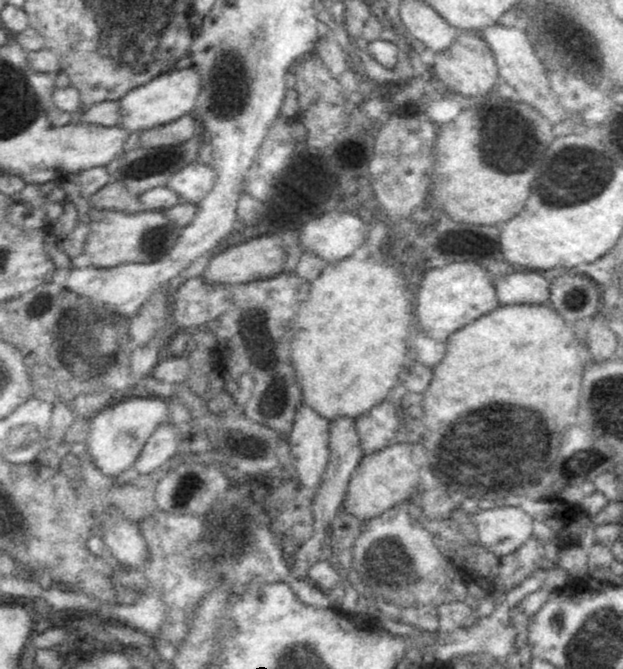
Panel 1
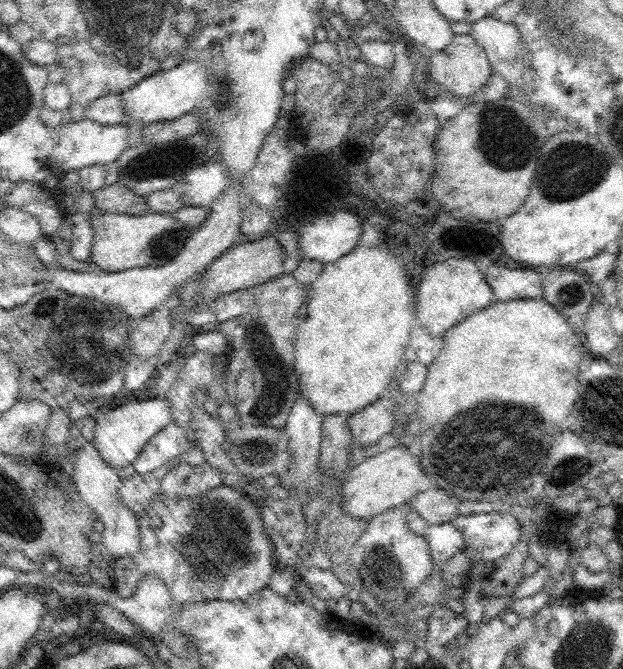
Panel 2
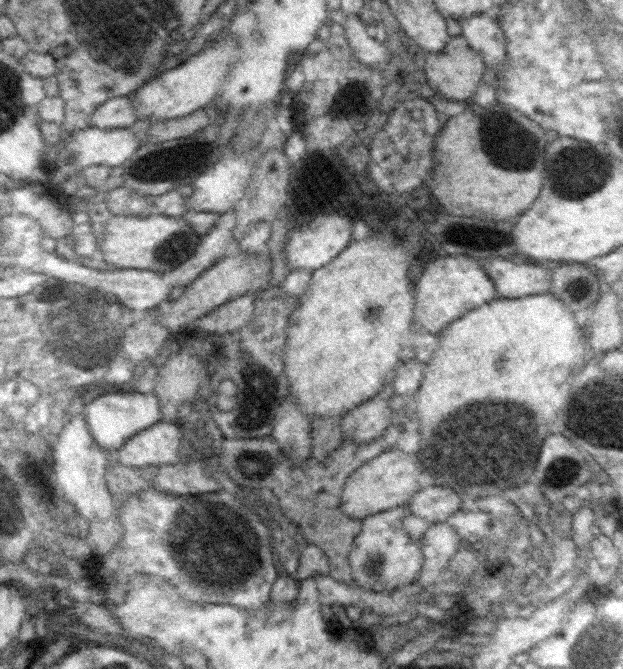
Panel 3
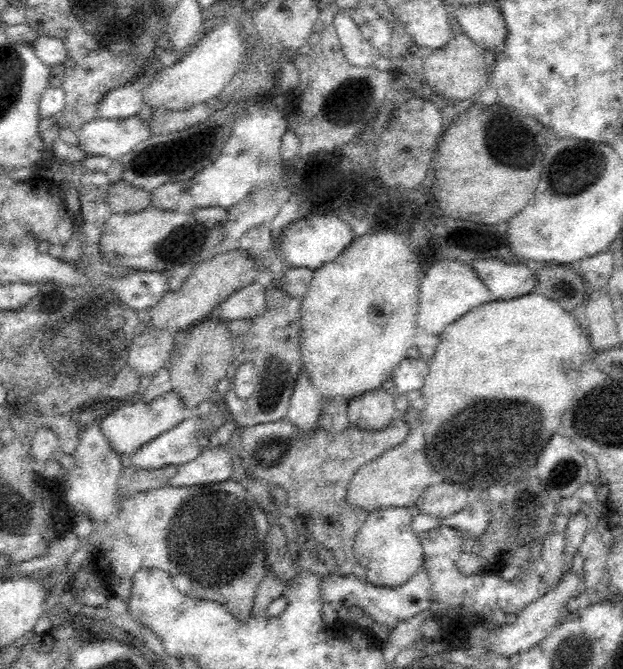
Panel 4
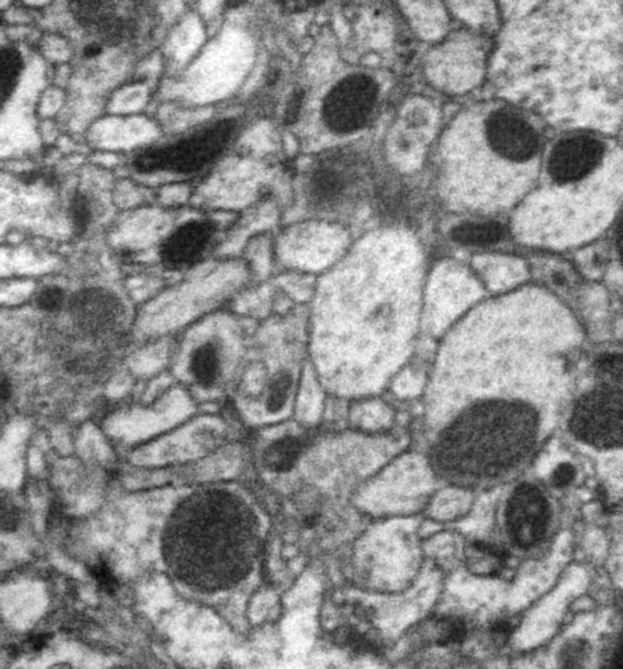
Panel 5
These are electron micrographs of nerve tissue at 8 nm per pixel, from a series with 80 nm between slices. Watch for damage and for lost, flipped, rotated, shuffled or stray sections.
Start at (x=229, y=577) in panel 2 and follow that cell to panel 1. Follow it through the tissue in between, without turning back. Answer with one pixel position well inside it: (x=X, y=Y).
(x=231, y=548)

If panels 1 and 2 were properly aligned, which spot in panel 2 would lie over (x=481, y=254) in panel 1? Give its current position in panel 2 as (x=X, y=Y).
(x=479, y=250)

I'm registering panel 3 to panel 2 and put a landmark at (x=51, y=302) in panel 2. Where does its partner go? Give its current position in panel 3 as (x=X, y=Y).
(x=53, y=291)

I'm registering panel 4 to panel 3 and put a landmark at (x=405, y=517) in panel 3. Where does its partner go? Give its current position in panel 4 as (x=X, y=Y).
(x=410, y=516)

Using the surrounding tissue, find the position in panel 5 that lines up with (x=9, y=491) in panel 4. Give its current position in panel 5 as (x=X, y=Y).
(x=5, y=493)

